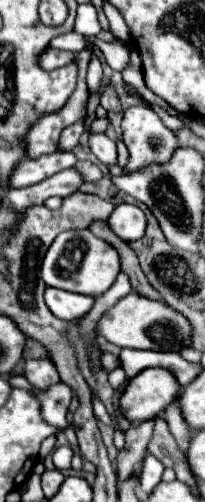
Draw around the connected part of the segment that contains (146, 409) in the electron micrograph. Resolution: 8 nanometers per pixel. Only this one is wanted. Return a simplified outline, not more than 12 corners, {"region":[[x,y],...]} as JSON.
{"region":[[165,368],[131,378],[119,398],[129,422],[157,418],[179,384]]}

